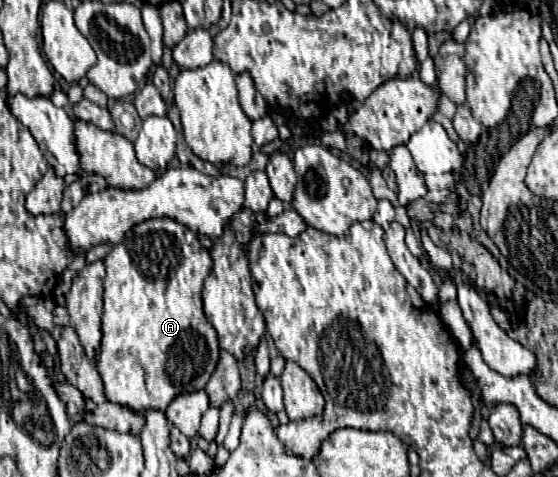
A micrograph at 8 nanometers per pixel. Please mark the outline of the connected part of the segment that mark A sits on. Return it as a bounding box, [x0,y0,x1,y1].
[95,217,219,413]

